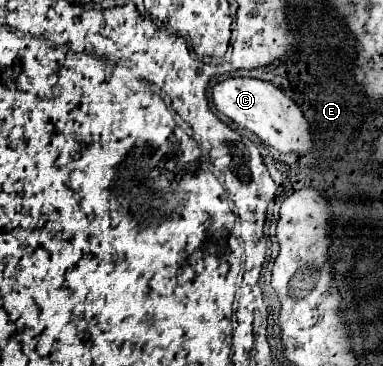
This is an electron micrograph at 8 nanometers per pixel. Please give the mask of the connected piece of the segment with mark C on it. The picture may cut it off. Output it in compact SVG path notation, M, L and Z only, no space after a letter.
M230 77L214 85L212 89L212 101L214 107L232 119L238 127L244 127L252 133L256 133L266 145L278 149L280 153L292 153L306 155L312 149L312 135L310 125L300 111L300 107L284 95L278 87L274 87L268 81L260 81L254 77Z

